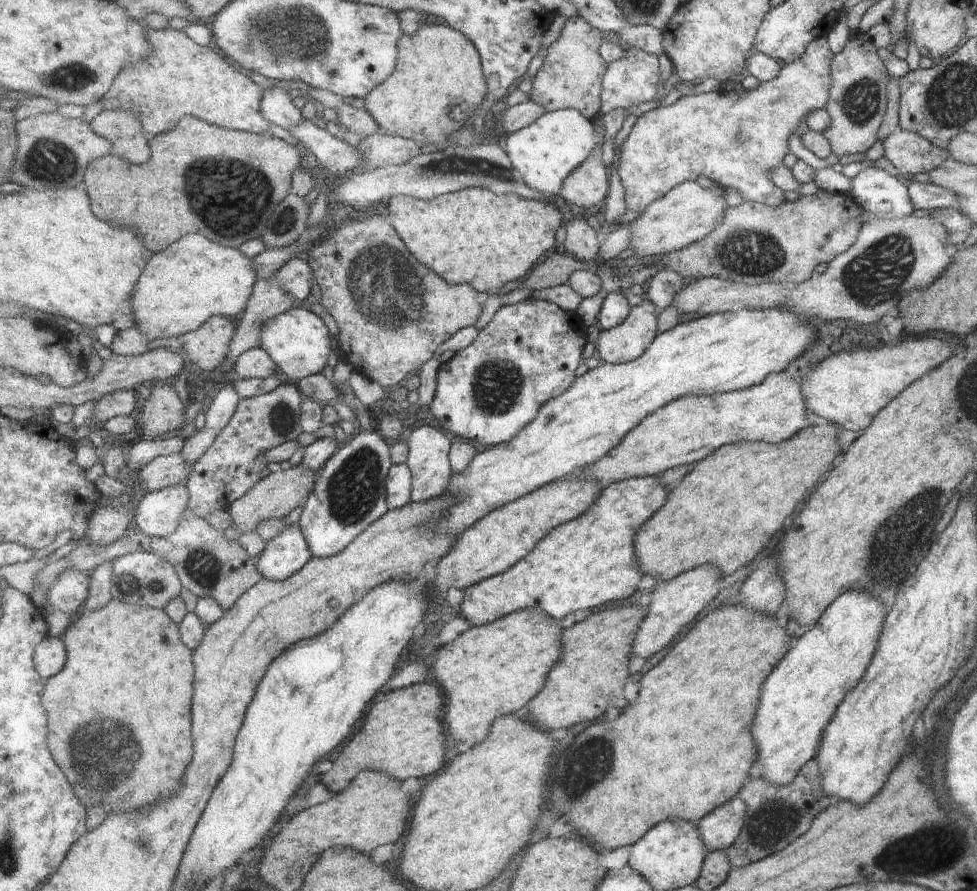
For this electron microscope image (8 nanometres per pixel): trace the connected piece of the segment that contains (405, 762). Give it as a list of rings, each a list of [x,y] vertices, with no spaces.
[[[423,682],[403,688],[403,690],[390,691],[379,698],[379,702],[372,702],[365,714],[357,732],[353,734],[344,745],[339,757],[333,764],[333,768],[325,774],[313,778],[323,784],[330,793],[341,793],[350,786],[354,777],[361,771],[372,771],[386,775],[390,780],[397,783],[407,780],[407,778],[423,778],[439,772],[445,768],[445,742],[448,742],[449,734],[445,730],[444,714],[446,712],[446,701],[442,691],[436,682]]]

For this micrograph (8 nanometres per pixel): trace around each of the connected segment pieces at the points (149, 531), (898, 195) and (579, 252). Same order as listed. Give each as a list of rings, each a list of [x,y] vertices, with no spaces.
[[[188,482],[147,493],[136,510],[134,529],[153,538],[174,534],[189,502]]]
[[[868,167],[851,179],[851,190],[845,192],[862,209],[868,211],[877,219],[903,219],[914,209],[906,188],[906,179],[890,176],[887,172]]]
[[[573,219],[566,224],[565,252],[581,261],[597,262],[602,248],[598,231],[585,219]]]

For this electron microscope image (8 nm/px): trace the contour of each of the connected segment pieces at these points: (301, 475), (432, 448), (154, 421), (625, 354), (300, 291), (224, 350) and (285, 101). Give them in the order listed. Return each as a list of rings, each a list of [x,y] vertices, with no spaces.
[[[303,462],[288,470],[280,470],[263,478],[244,498],[232,502],[228,507],[232,525],[243,533],[254,532],[255,526],[263,519],[285,518],[297,506],[304,507],[316,486],[316,472],[305,467]]]
[[[421,426],[411,432],[407,442],[410,446],[407,464],[413,474],[412,502],[426,502],[446,494],[446,489],[454,474],[449,459],[452,449],[451,440],[441,430],[433,428],[433,426]]]
[[[155,382],[149,385],[150,395],[144,402],[138,420],[138,430],[151,436],[151,440],[163,438],[165,432],[175,432],[183,427],[185,406],[171,382]]]
[[[645,296],[643,301],[632,308],[629,317],[620,325],[611,330],[599,330],[597,326],[590,329],[590,339],[596,337],[598,341],[598,354],[605,363],[612,363],[613,365],[619,365],[622,363],[629,363],[635,361],[652,346],[652,343],[656,341],[659,335],[659,316],[661,312],[659,306],[653,303],[651,298]]]
[[[293,258],[284,268],[279,270],[277,276],[281,287],[296,302],[307,301],[311,296],[311,286],[313,286],[313,280],[316,280],[316,275],[307,258],[305,260]]]
[[[217,316],[197,331],[181,336],[180,340],[189,363],[195,363],[203,371],[213,371],[228,360],[235,336],[233,322]]]
[[[265,88],[261,114],[270,123],[286,131],[291,131],[295,126],[304,122],[301,110],[293,104],[291,96],[283,88]]]

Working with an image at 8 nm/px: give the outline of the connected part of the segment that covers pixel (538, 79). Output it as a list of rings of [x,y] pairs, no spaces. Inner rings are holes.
[[[580,16],[567,20],[559,38],[548,48],[544,67],[532,79],[529,99],[540,103],[546,112],[576,109],[589,119],[597,119],[602,108],[603,78],[609,64],[599,52],[604,43],[603,33],[594,30],[587,20]]]

